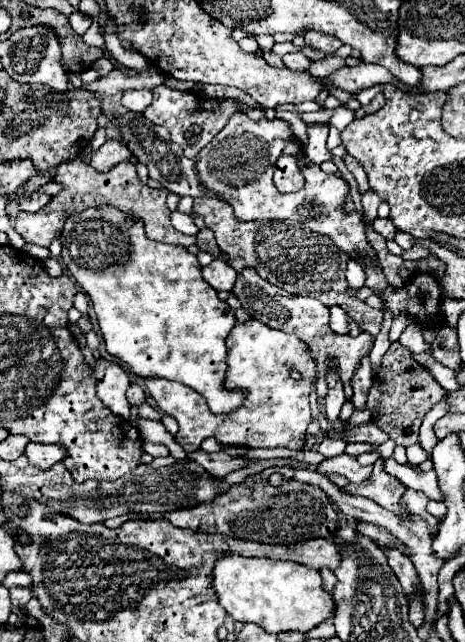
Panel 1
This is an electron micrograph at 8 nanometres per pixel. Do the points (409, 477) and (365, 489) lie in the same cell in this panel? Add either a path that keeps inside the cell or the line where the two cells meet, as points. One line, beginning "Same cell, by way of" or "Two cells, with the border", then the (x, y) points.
Two cells, with the border (384, 460), (382, 468), (389, 475), (398, 479), (398, 482), (403, 483), (406, 488)

